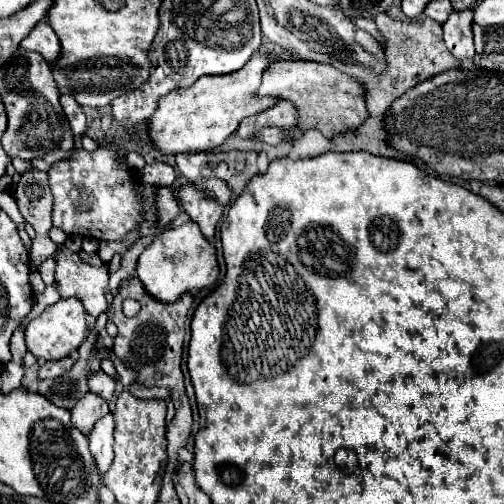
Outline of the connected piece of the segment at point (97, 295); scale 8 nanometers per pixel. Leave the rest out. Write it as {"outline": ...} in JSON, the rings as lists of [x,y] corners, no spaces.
{"outline":[[[61,250],[55,252],[57,256],[57,272],[55,282],[59,288],[61,298],[79,298],[85,306],[87,314],[97,318],[107,310],[105,288],[109,282],[109,270],[105,266],[91,266],[81,262],[79,254]]]}

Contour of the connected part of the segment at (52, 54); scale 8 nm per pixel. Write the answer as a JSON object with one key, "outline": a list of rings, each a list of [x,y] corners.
{"outline":[[[47,22],[37,24],[37,28],[33,28],[33,32],[29,32],[29,36],[21,42],[21,46],[25,50],[39,52],[51,64],[55,64],[61,58],[59,38],[57,38],[57,34],[53,32],[53,28]]]}

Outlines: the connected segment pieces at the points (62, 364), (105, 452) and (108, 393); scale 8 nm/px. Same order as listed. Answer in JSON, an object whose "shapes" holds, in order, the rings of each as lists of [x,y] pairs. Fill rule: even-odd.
{"shapes":[[[[61,358],[61,360],[47,360],[41,368],[39,368],[39,378],[55,378],[55,376],[63,376],[65,372],[69,372],[69,366],[73,366],[73,358]]],[[[113,414],[101,418],[89,434],[89,450],[95,458],[97,470],[103,476],[113,462]]],[[[97,372],[97,376],[89,376],[89,390],[101,396],[105,402],[111,402],[115,394],[115,380],[109,378],[105,372]]]]}

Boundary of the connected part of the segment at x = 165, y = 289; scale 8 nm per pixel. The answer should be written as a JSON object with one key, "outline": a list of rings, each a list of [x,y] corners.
{"outline":[[[195,222],[171,228],[157,236],[153,244],[141,252],[137,262],[137,276],[143,282],[145,290],[161,302],[173,302],[183,292],[195,294],[205,286],[213,286],[219,278],[215,246],[203,236]]]}

